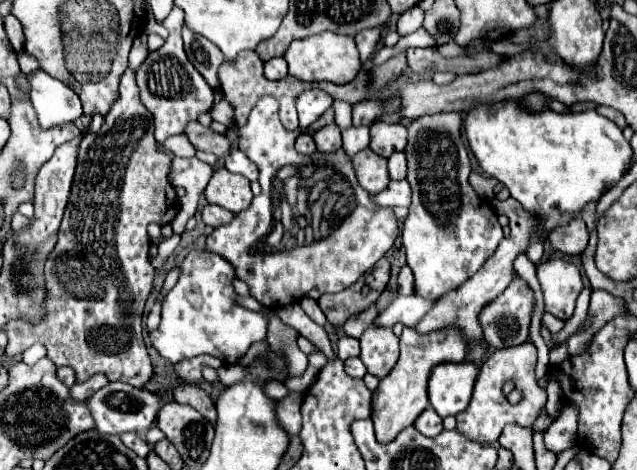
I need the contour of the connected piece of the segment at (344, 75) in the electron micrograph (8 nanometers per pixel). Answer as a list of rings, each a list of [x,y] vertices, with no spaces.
[[[332,31],[318,33],[312,37],[296,39],[288,47],[284,59],[288,61],[288,73],[292,77],[298,77],[302,81],[332,81],[332,83],[348,83],[352,81],[362,63],[360,63],[360,53],[356,49],[354,37],[348,35],[336,35]]]

